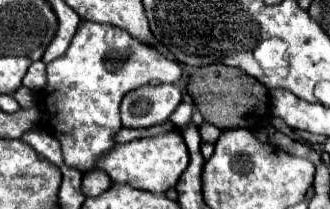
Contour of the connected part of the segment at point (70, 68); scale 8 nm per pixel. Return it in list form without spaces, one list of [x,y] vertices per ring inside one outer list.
[[[81,22],[67,52],[47,64],[45,88],[51,88],[51,122],[45,122],[45,128],[59,140],[63,162],[79,172],[93,170],[97,160],[115,146],[115,136],[121,130],[119,104],[129,90],[143,84],[175,84],[183,76],[179,62],[141,44],[121,28],[112,28],[114,31],[106,35],[106,42],[113,45],[107,46],[107,26]]]

